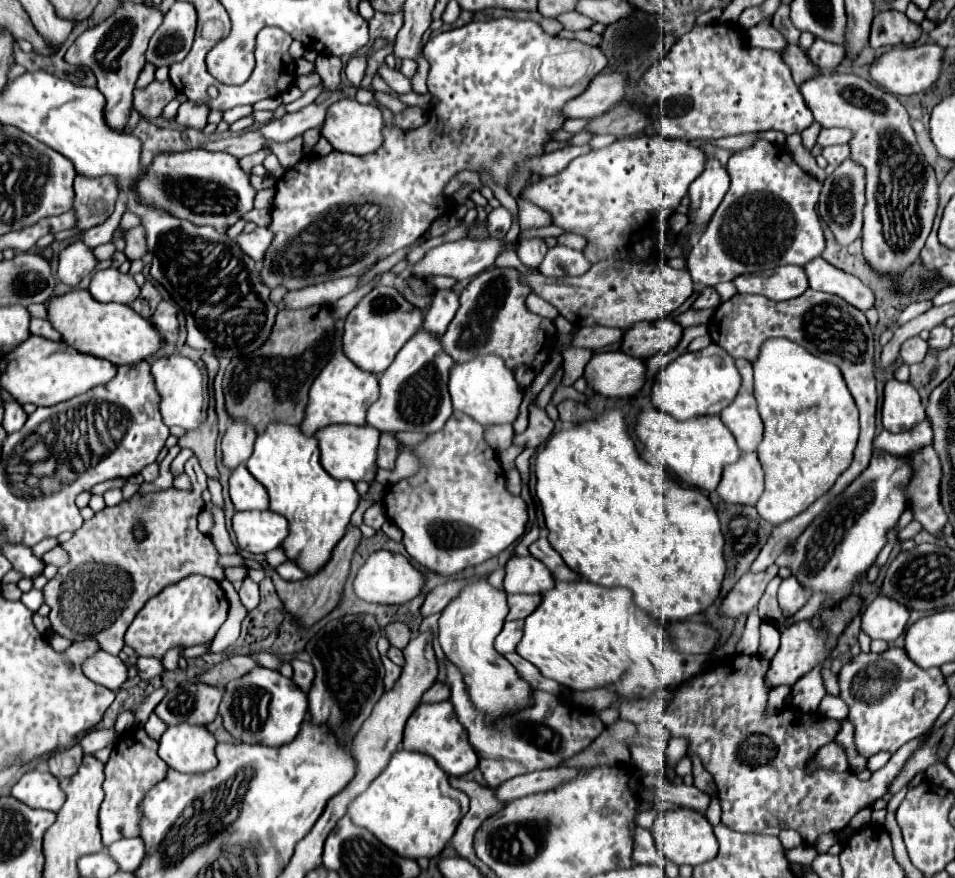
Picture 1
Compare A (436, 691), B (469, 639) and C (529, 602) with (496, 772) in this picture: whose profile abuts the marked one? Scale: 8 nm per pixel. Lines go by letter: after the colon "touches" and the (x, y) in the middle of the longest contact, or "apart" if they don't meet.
A: touches (450, 689)
B: touches (473, 704)
C: apart

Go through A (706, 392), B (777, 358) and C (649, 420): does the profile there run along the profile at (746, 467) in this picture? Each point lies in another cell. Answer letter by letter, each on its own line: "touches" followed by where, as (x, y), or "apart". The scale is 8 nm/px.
A: apart
B: touches (764, 476)
C: touches (723, 468)

